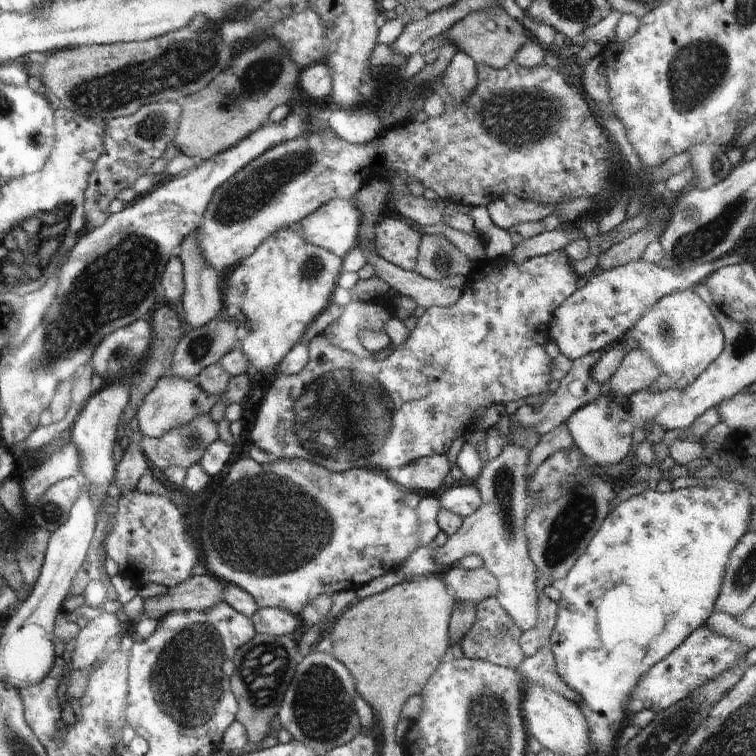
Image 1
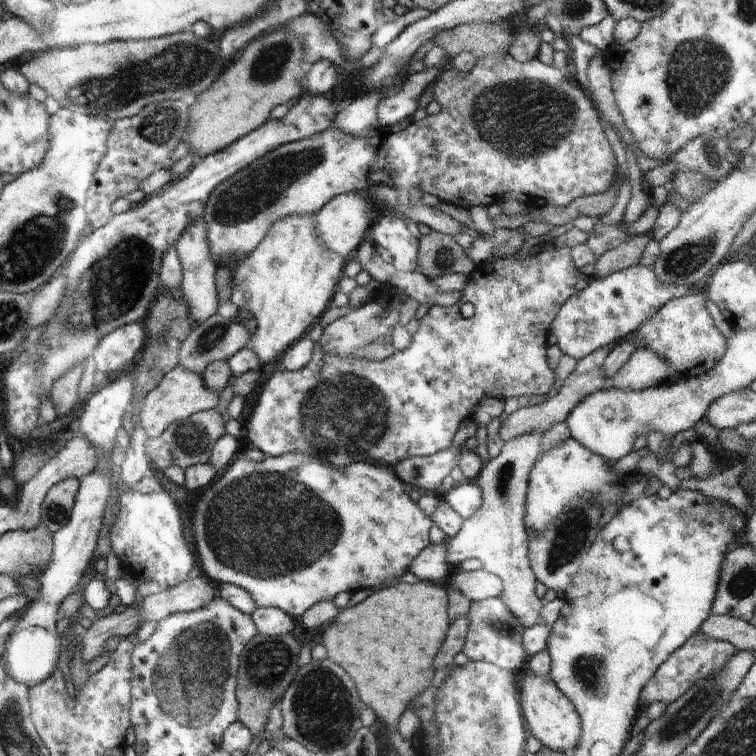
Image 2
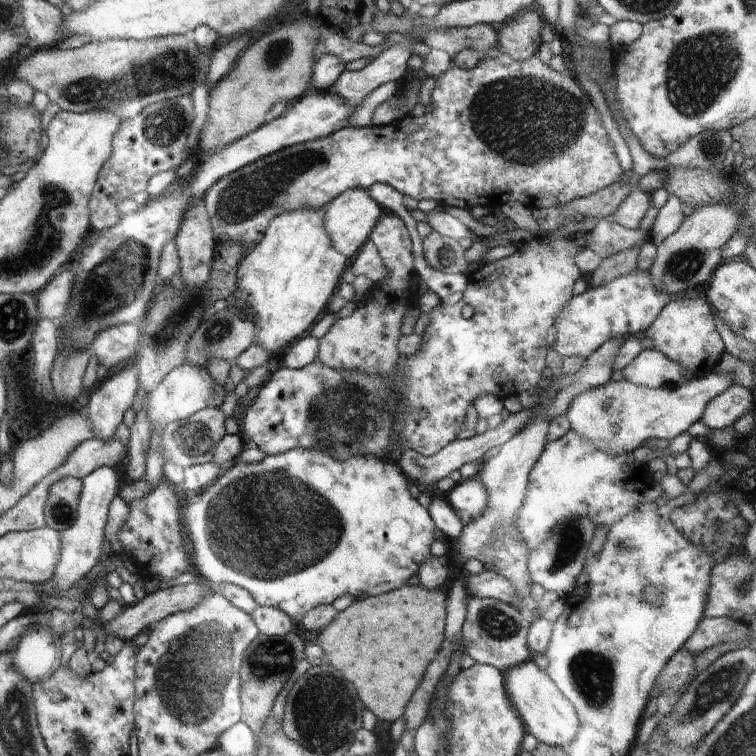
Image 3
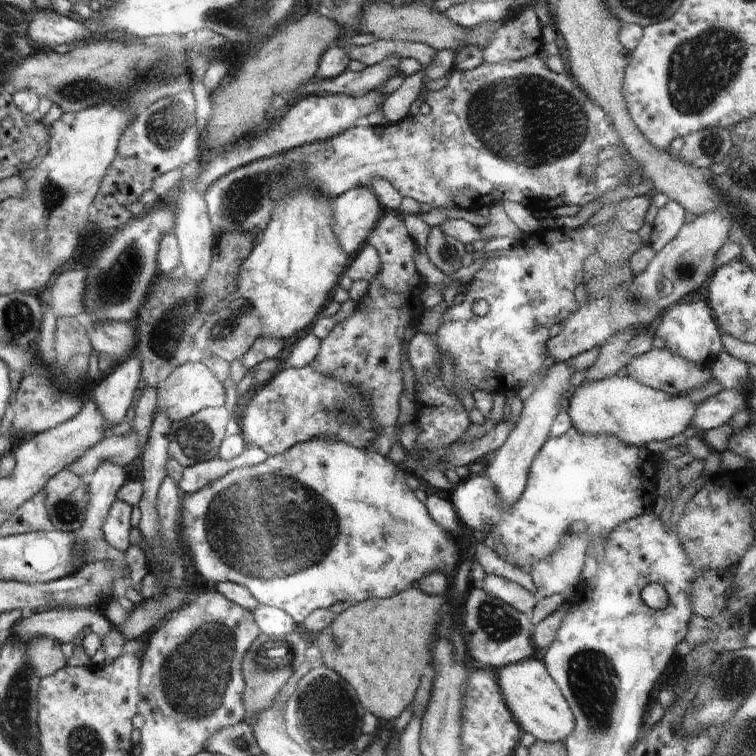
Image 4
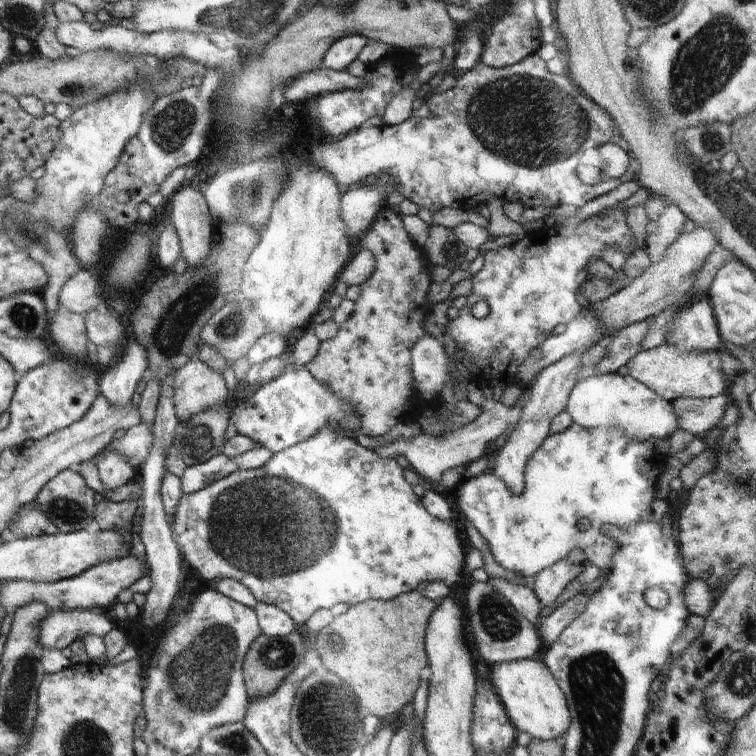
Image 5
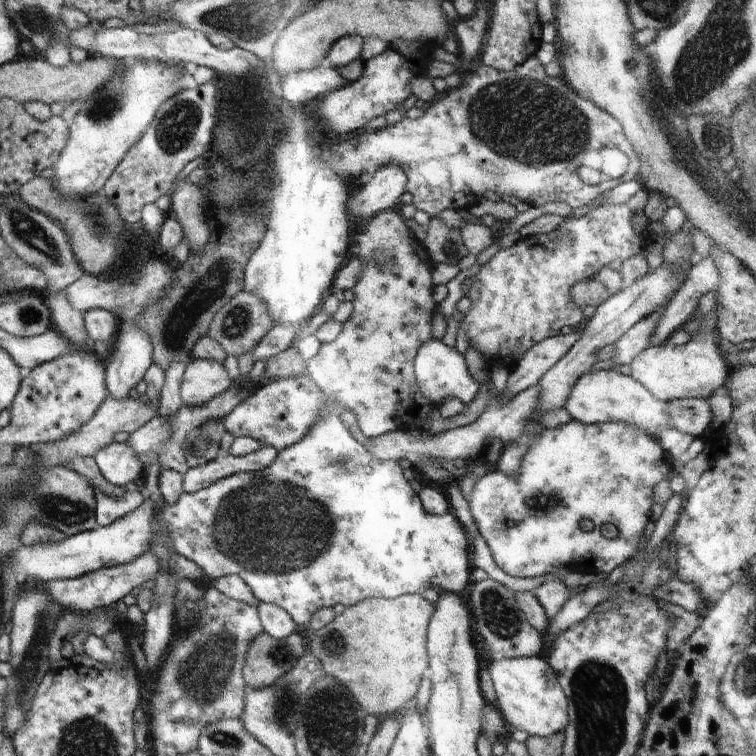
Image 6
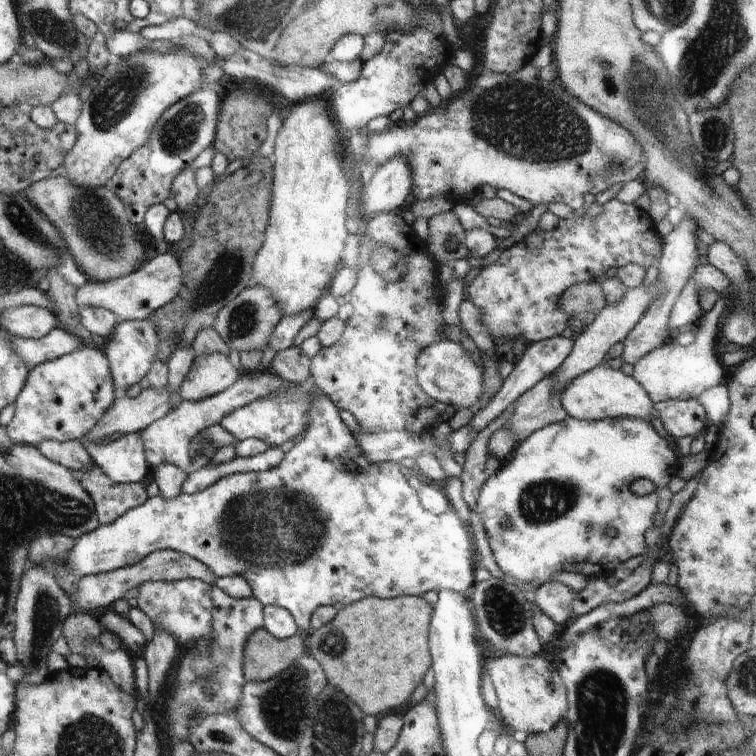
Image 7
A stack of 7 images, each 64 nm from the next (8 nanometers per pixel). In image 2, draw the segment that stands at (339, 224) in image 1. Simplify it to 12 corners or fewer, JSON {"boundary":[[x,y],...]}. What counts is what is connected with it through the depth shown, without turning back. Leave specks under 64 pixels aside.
{"boundary":[[364,193],[338,195],[315,213],[316,234],[346,260],[378,212]]}

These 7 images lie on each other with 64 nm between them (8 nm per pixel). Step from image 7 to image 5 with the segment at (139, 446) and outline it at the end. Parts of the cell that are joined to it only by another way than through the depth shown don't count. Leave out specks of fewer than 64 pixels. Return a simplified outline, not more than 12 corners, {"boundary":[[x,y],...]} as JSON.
{"boundary":[[96,456],[99,482],[110,491],[139,477],[122,456]]}

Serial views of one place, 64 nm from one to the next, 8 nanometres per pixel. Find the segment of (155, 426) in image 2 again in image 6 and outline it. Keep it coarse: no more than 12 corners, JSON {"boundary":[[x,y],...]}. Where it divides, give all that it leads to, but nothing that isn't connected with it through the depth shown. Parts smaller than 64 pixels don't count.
{"boundary":[[192,358],[182,404],[200,406],[232,385],[224,364]]}

